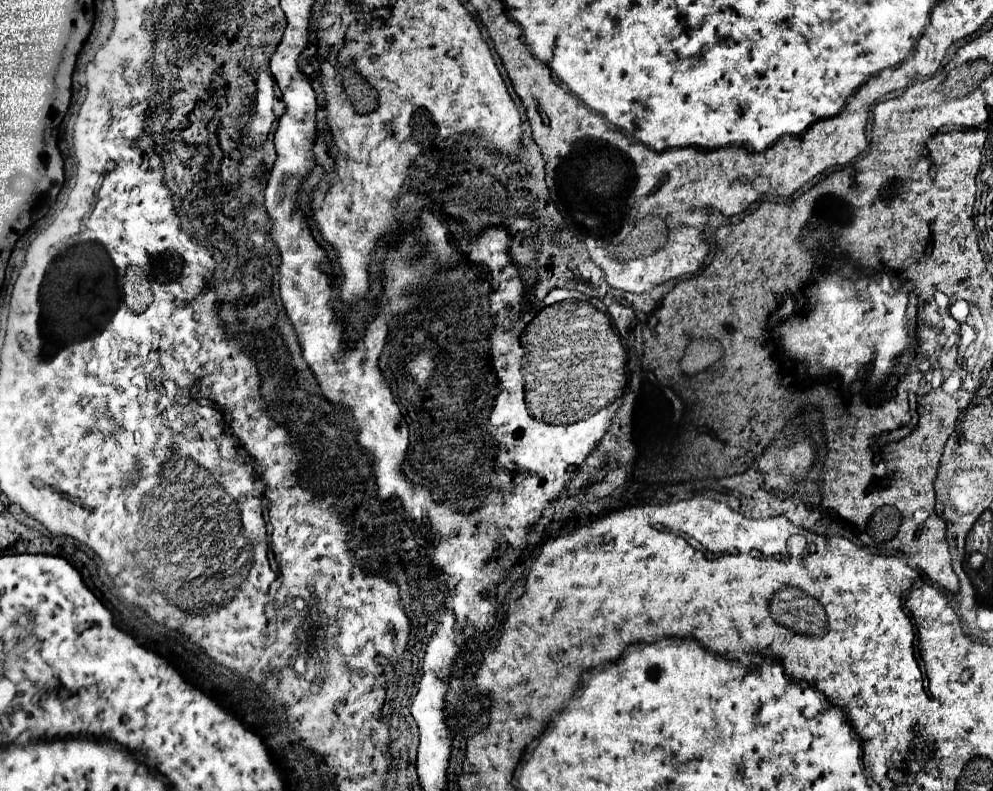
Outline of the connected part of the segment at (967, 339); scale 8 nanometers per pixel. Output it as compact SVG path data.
M963 323L960 326L960 339L957 343L958 345L958 360L959 360L959 367L962 367L965 370L965 367L961 365L961 359L963 359L963 353L965 353L965 349L975 341L975 337L977 337L977 331L973 329L970 325L967 325L967 323Z

